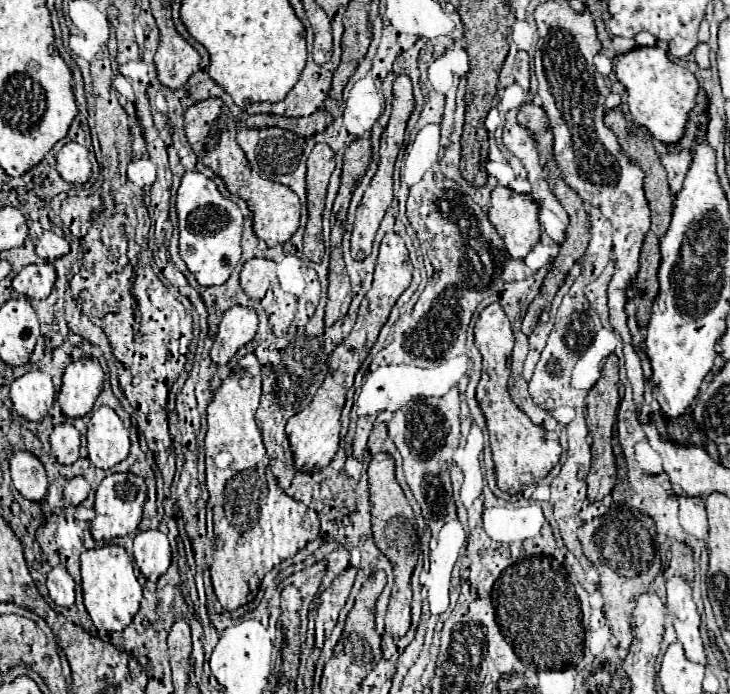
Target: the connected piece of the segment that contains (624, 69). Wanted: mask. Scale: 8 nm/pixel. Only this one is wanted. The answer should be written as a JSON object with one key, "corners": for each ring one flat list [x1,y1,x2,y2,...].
{"corners":[[634,47,630,53,620,55,614,63,614,73,628,93,628,111,636,125,646,127,654,139,664,145,676,145,686,129,688,113,696,105,698,81,688,67,668,59,668,53,654,47]]}

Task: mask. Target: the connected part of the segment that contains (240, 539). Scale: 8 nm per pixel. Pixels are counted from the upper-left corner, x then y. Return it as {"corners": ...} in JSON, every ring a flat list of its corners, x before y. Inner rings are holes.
{"corners":[[254,353,244,355,232,373,224,379,220,389,214,393,214,401,208,405,208,433,206,433,206,487,210,493,208,503,214,513,214,561,210,565,212,585,220,605,228,611,234,611,250,603,262,577,274,569,274,565,284,559,294,557,310,541,320,535,320,523,314,509,306,507,300,501,288,497,276,483,270,467,266,449,262,443,262,433,256,427,254,413,260,403,260,363]]}

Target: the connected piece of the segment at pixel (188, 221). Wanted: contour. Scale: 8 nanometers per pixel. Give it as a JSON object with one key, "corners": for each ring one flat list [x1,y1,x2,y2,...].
{"corners":[[184,173,178,195,176,195,176,213,178,213,178,251,188,271,196,277,198,285,216,287,226,283,230,273,240,261,242,249,242,213,226,197,220,195,214,181,202,173]]}

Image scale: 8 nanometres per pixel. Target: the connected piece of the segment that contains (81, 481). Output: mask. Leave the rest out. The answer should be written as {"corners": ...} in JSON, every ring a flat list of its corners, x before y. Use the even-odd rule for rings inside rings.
{"corners":[[74,477,66,483,66,489,64,489,64,499,70,503,70,505,80,505,90,493,90,483,84,479,84,477]]}

